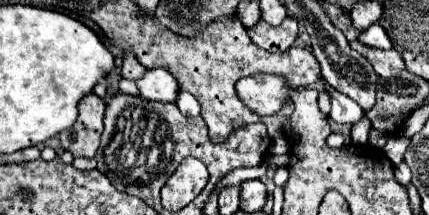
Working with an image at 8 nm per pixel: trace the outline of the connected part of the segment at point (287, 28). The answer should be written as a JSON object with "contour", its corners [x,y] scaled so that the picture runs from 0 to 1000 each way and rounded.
{"contour":[[[662,84],[662,102],[653,121],[629,121],[615,93],[606,93],[601,112],[592,112],[587,130],[573,130],[583,186],[615,233],[629,242],[662,242],[667,223],[676,223],[690,186],[695,158],[695,102],[690,84]]]}

